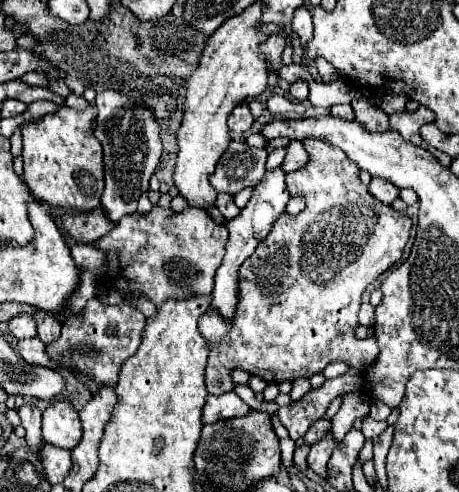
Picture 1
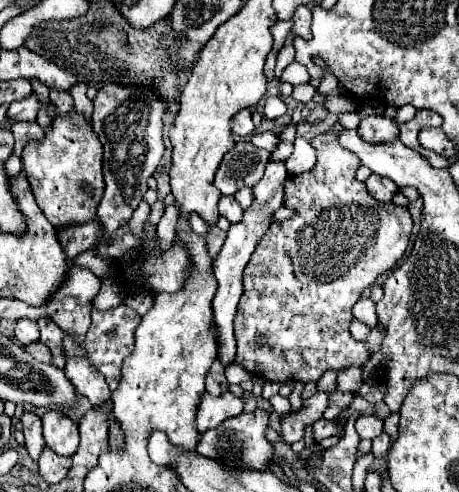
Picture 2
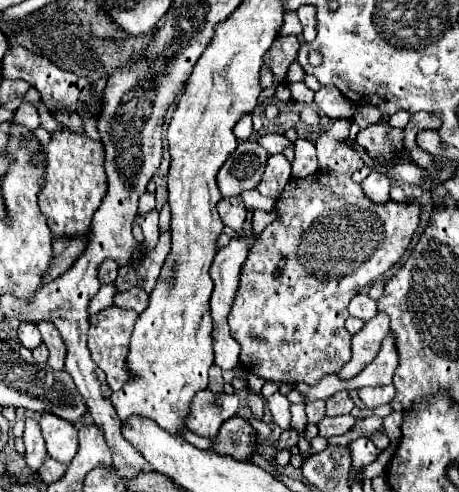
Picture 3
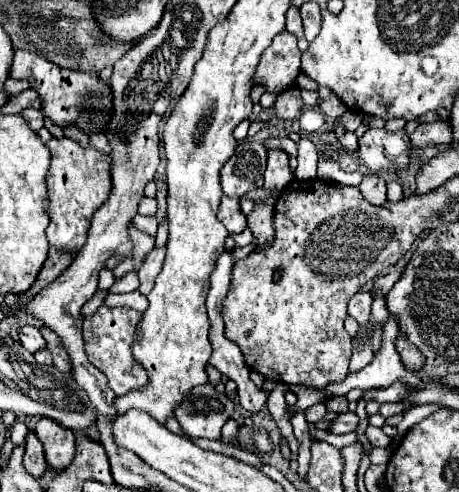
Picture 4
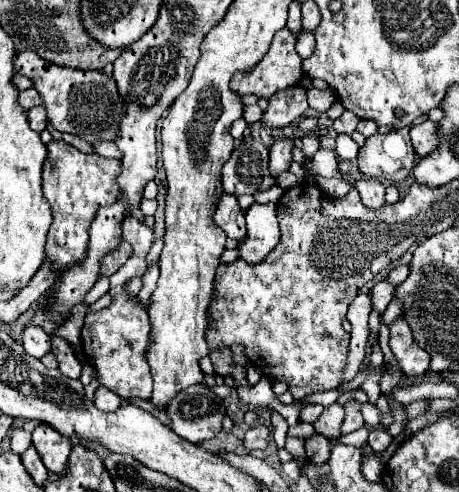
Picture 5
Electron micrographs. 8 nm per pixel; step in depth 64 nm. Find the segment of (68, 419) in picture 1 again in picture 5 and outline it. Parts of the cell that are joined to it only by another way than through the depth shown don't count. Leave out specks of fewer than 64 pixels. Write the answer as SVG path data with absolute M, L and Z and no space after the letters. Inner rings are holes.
M38 424L32 432L32 444L36 446L48 472L54 472L54 474L64 472L72 450L72 442L68 436L54 432L50 424Z

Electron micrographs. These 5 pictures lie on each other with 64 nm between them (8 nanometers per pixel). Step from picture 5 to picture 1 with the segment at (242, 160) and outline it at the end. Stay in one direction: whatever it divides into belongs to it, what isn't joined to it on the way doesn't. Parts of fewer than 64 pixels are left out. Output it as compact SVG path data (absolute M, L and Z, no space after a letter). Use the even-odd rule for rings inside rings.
M232 140L228 152L220 156L216 170L210 176L210 184L218 192L236 194L248 186L256 186L264 178L266 152L262 148L252 148L244 140Z

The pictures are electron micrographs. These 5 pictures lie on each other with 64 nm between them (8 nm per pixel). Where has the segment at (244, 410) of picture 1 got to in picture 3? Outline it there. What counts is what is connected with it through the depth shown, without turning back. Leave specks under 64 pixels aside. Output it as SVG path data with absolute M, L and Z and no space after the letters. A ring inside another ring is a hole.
M208 388L198 392L190 406L188 428L204 438L218 434L218 428L224 420L232 418L238 412L240 400L234 394L212 394Z

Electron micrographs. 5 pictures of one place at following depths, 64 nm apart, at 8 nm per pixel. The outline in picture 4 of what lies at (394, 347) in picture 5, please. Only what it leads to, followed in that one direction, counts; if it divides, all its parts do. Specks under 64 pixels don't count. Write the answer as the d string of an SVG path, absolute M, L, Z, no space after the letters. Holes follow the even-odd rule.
M398 336L398 340L396 340L396 348L398 348L398 352L400 352L402 362L404 362L406 368L416 370L416 368L420 368L420 366L424 364L424 356L422 356L414 346L410 346L408 340L404 340L404 336Z

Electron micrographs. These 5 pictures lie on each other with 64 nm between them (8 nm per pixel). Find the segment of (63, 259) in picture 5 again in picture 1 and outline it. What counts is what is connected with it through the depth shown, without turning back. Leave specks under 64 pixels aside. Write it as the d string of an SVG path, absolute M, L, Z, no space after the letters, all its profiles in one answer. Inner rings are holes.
M60 106L58 112L42 116L38 122L20 126L24 142L24 180L30 192L48 202L56 212L92 210L100 206L104 192L104 164L102 146L92 134L90 122L96 116L94 106L88 110L74 110Z

